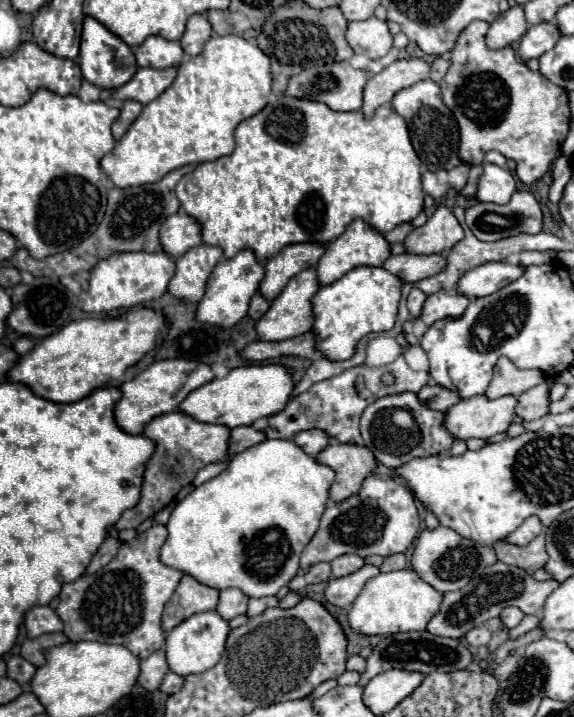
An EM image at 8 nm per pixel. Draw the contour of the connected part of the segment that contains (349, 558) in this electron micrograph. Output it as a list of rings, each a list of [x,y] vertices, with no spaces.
[[[342,554],[340,558],[334,558],[330,562],[330,566],[332,566],[332,576],[342,578],[342,576],[348,576],[348,574],[360,570],[364,566],[364,560],[356,554]]]

